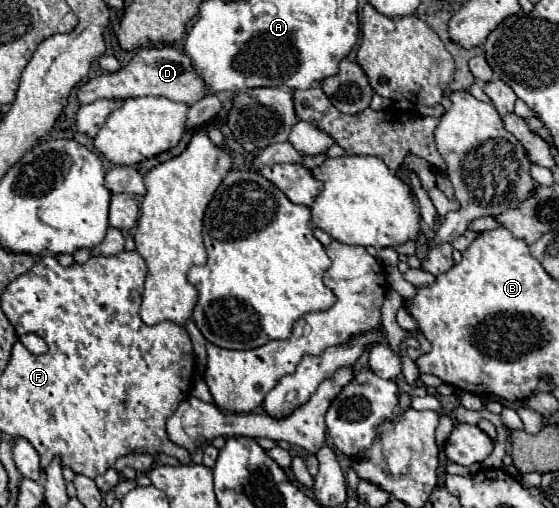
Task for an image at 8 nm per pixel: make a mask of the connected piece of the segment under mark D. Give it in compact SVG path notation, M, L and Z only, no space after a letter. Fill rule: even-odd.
M165 45L165 47L141 47L137 51L137 57L133 57L129 65L125 65L115 73L103 73L87 81L77 93L81 103L93 103L95 99L103 99L103 97L129 99L129 97L143 97L143 95L161 95L191 107L199 99L209 95L209 87L201 79L201 75L191 67L191 59L183 51Z

